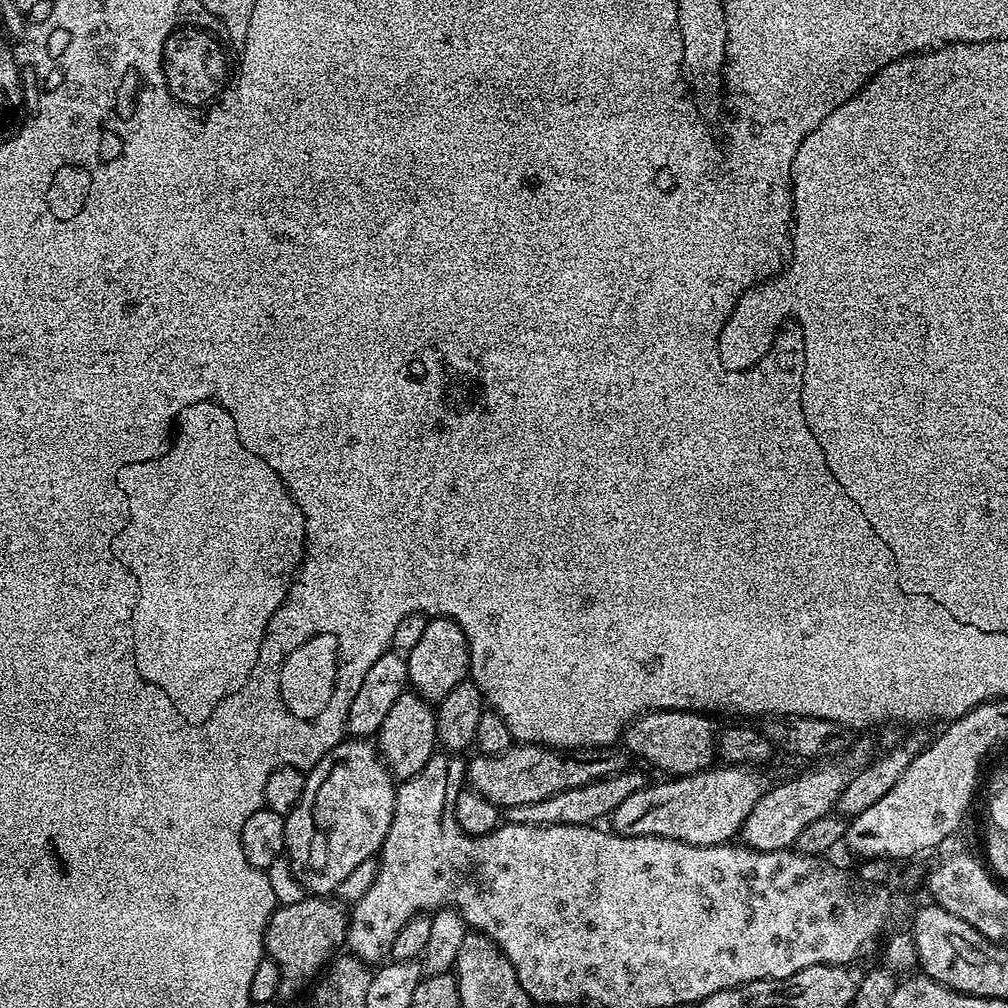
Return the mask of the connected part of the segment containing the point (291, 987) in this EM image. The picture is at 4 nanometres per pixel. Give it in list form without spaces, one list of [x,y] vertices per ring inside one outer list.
[[[312,894],[308,900],[293,904],[281,903],[264,931],[264,950],[267,959],[274,961],[280,971],[280,990],[286,997],[299,988],[307,989],[325,971],[326,965],[341,951],[348,934],[348,916],[343,903]]]

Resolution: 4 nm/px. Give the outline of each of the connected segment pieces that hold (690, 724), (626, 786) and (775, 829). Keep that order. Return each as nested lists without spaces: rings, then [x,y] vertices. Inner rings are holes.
[[[677,708],[645,712],[625,728],[622,744],[625,744],[634,755],[641,756],[646,763],[661,768],[669,777],[692,776],[696,772],[713,767],[718,756],[718,728],[708,720],[711,719],[705,713],[683,712]]]
[[[621,770],[613,775],[604,776],[601,780],[590,782],[586,786],[568,788],[566,791],[551,795],[550,798],[542,799],[541,802],[528,803],[526,806],[512,807],[507,809],[506,818],[509,823],[513,824],[539,824],[547,826],[550,824],[566,825],[595,825],[596,820],[611,817],[612,811],[630,794],[642,790],[646,786],[646,779],[640,772],[627,772]]]
[[[820,762],[809,772],[802,772],[790,780],[784,781],[777,788],[769,787],[754,802],[754,810],[746,814],[742,829],[743,847],[753,848],[759,852],[782,852],[795,845],[798,834],[810,822],[829,815],[835,809],[842,790],[848,785],[849,769],[844,769],[840,762]]]

